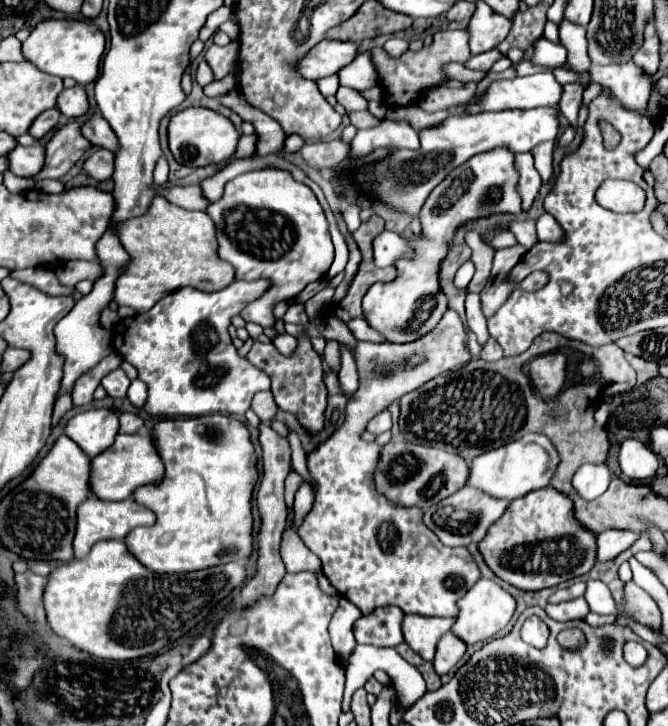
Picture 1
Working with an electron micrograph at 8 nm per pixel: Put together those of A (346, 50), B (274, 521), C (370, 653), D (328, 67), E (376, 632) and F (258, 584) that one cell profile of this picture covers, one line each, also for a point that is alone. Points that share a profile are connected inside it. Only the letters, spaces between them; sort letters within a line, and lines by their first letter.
A D
B F
C
E

